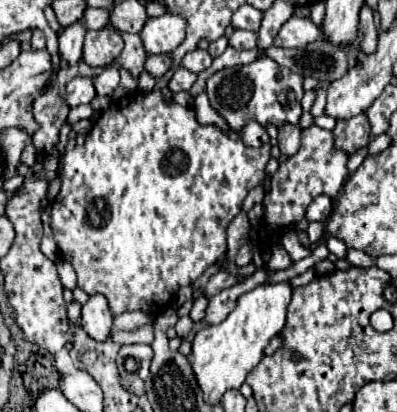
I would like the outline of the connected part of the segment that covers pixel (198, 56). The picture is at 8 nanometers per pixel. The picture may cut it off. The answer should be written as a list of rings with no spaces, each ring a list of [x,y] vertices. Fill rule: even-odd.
[[[194,49],[194,51],[186,53],[184,59],[182,59],[182,67],[190,69],[194,73],[200,73],[200,71],[208,69],[210,65],[212,65],[212,57],[204,49]]]

